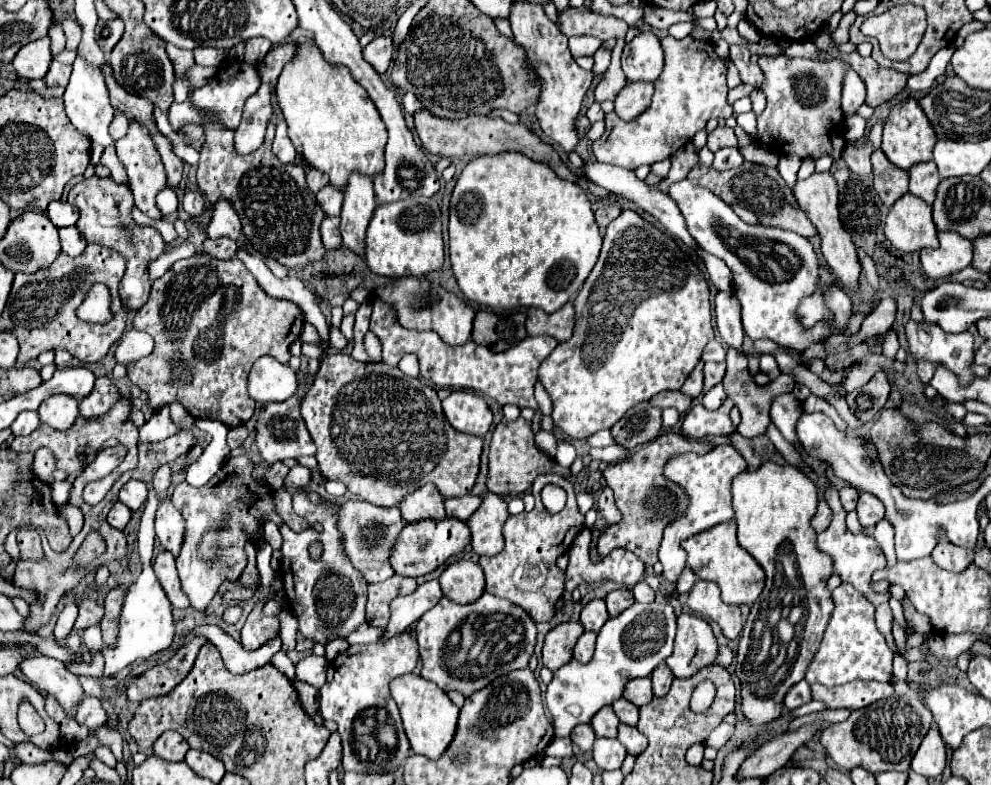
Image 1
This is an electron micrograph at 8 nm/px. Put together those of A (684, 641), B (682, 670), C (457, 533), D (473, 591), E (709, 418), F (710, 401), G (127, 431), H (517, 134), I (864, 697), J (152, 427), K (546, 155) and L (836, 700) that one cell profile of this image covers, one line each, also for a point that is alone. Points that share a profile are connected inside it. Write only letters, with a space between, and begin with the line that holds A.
A B
C
D
E
F
G
H K
I L
J

